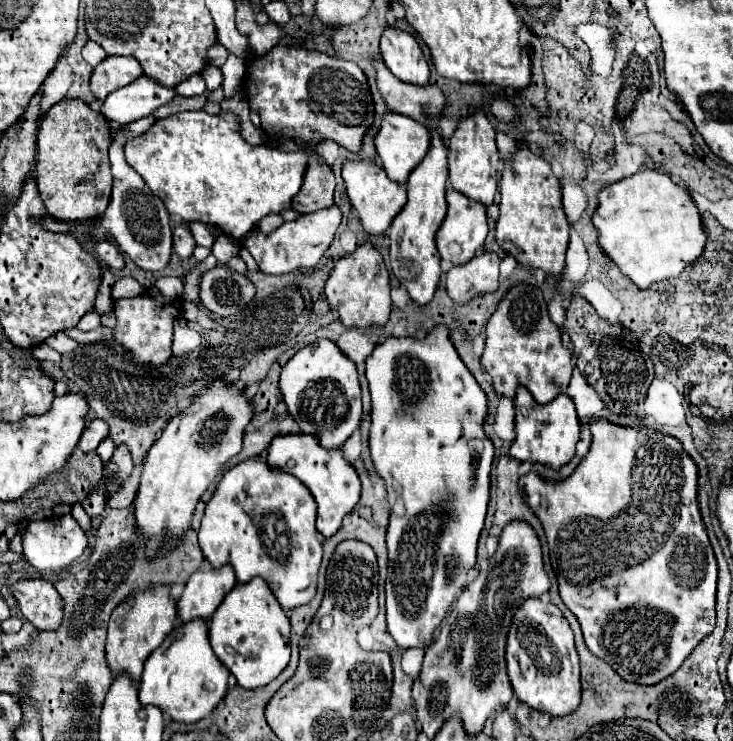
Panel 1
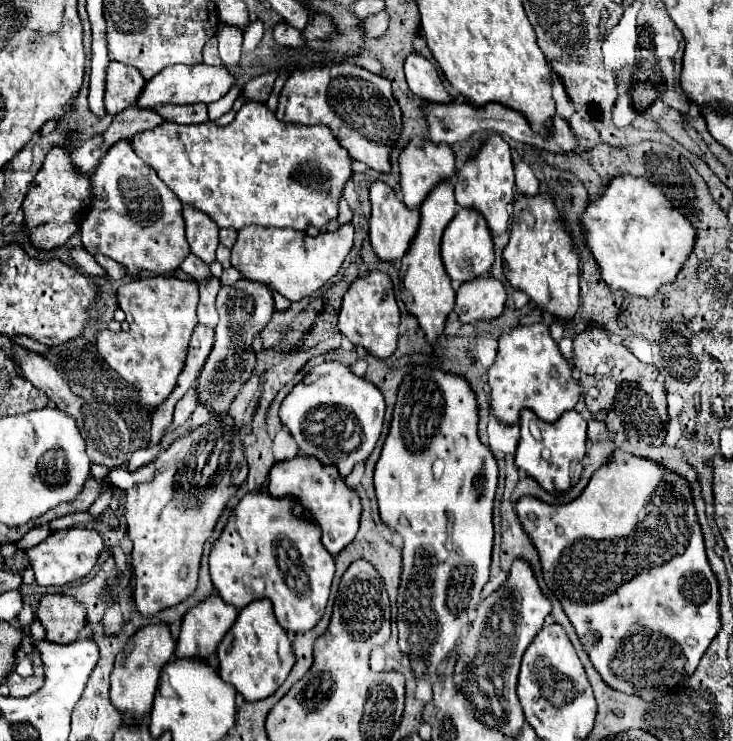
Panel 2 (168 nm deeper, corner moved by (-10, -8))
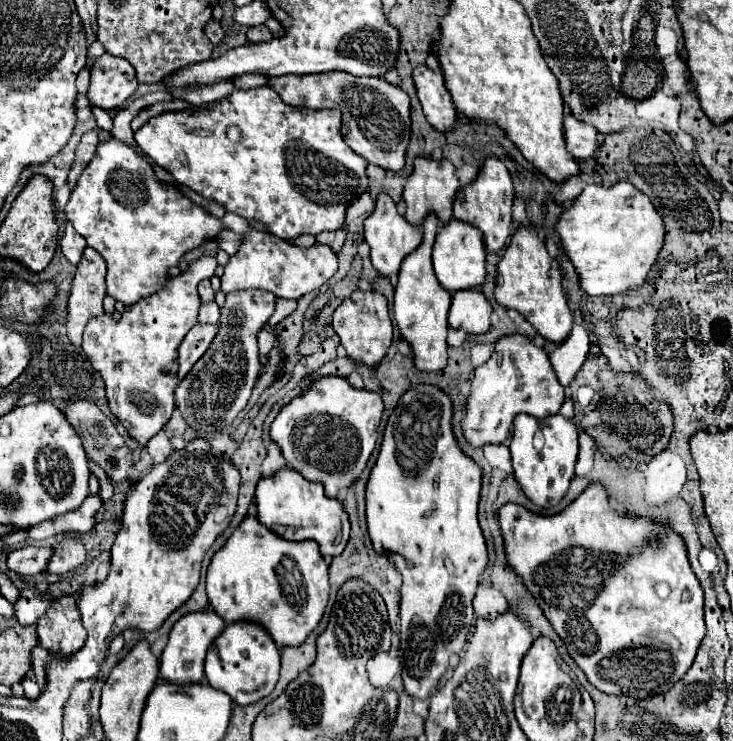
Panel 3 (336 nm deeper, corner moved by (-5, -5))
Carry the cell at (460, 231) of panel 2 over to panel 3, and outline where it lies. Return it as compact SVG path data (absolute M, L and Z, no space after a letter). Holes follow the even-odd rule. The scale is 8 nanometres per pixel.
M451 217L437 233L437 239L433 245L435 275L449 293L455 293L459 289L481 287L485 281L485 255L487 253L485 253L485 243L483 243L481 231L473 229L473 225L465 225Z

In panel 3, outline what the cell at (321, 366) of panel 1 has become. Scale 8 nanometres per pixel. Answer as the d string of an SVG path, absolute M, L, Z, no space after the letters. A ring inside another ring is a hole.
M325 375L315 379L301 397L293 397L271 423L271 439L281 447L289 467L301 471L309 481L325 485L329 497L349 487L365 469L375 443L383 413L381 395L355 389L345 377Z

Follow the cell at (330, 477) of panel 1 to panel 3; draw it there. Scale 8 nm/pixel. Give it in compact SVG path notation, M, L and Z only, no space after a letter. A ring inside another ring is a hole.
M285 467L273 477L263 477L259 481L255 499L259 521L279 537L291 541L315 539L325 557L335 557L343 553L349 539L349 517L339 499L331 499L325 495L321 483L307 481L299 471Z

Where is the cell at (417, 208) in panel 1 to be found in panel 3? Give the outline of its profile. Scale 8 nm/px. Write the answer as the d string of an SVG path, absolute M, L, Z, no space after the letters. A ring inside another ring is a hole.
M429 213L423 221L423 241L421 245L409 253L399 269L399 281L395 287L395 303L393 303L393 317L413 349L415 367L421 371L441 371L447 365L447 311L451 305L451 293L439 285L433 265L431 265L431 249L435 243L435 235L439 229L439 217Z

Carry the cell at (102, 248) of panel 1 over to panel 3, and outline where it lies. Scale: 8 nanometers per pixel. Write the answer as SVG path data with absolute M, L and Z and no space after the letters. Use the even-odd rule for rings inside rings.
M87 247L77 267L69 297L67 337L71 337L73 345L81 345L81 335L87 321L103 315L105 271L105 259L95 249Z

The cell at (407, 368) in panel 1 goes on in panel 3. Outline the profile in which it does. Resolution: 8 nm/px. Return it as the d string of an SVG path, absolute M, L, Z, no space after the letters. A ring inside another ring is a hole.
M413 385L393 409L379 457L367 481L367 527L377 553L387 553L403 577L401 585L401 665L405 691L411 697L429 699L439 677L449 667L449 657L463 651L475 611L471 607L479 577L489 563L487 545L479 527L477 509L483 469L463 453L453 435L453 401L437 385Z

